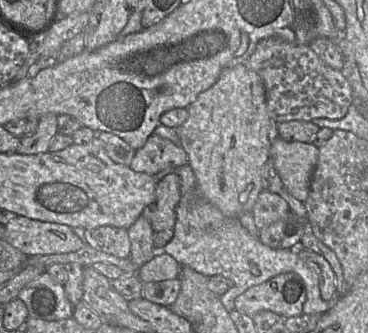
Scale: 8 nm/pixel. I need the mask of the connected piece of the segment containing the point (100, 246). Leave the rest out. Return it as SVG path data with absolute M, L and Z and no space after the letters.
M113 226L85 230L85 245L117 258L129 258L131 253L128 231Z

